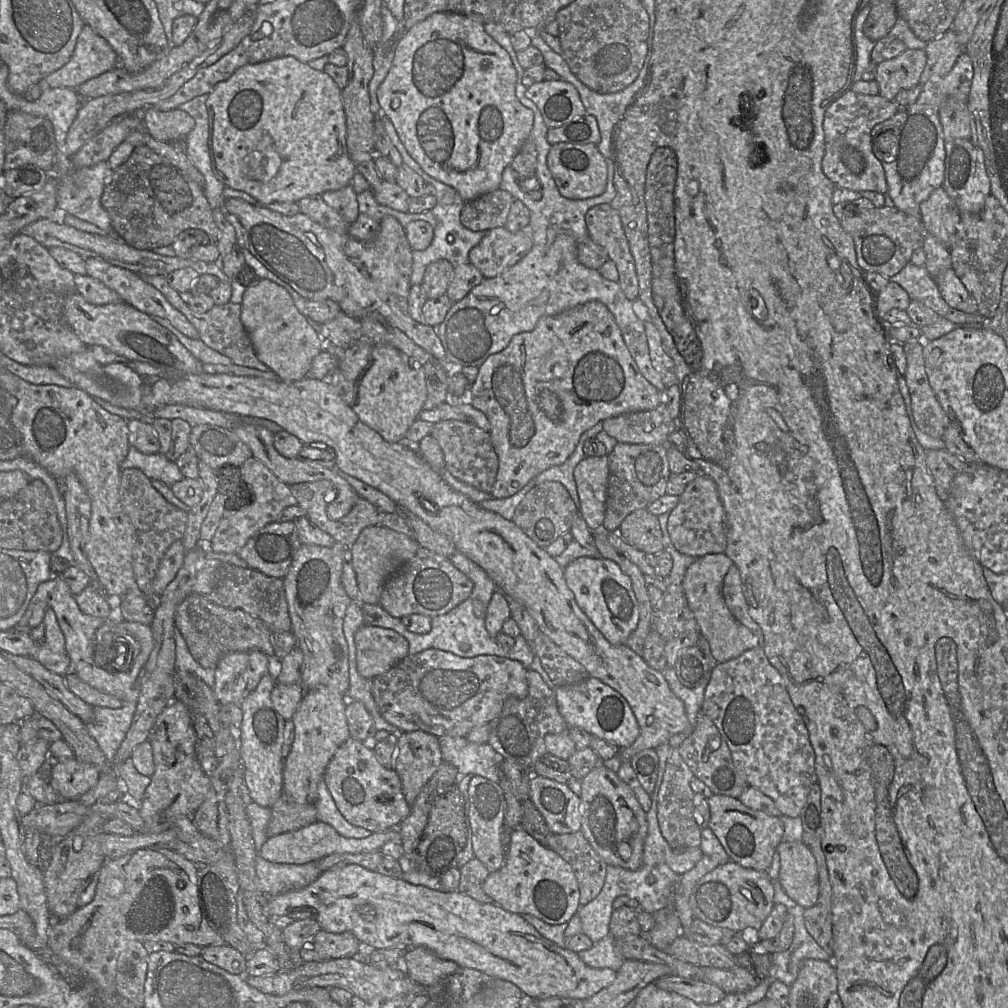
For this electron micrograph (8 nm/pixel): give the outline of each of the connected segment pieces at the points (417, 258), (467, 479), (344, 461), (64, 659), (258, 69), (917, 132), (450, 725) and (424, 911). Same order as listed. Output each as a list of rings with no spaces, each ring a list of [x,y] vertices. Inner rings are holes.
[[[383,116],[384,128],[391,142],[396,147],[397,151],[402,156],[403,162],[417,174],[419,174],[427,183],[431,184],[434,188],[434,196],[437,199],[436,206],[426,212],[417,214],[417,220],[428,222],[434,230],[434,237],[431,245],[423,250],[413,250],[413,266],[411,274],[411,286],[420,285],[424,278],[426,268],[432,262],[437,260],[445,259],[455,267],[462,264],[469,263],[469,252],[476,246],[482,238],[486,235],[486,231],[472,231],[463,226],[460,220],[462,208],[465,205],[465,201],[460,194],[453,187],[446,185],[433,177],[429,176],[421,166],[411,157],[404,144],[400,140],[396,129],[393,126],[391,120]]]
[[[445,420],[433,424],[430,434],[444,454],[445,466],[457,479],[478,490],[491,493],[499,468],[499,460],[488,431],[471,421]]]
[[[99,345],[87,346],[82,352],[69,355],[53,364],[54,370],[75,387],[92,397],[98,397],[124,409],[153,413],[167,404],[223,411],[243,416],[271,420],[296,436],[304,445],[321,442],[335,451],[335,462],[344,473],[380,490],[399,507],[412,512],[432,529],[445,534],[457,551],[481,567],[505,595],[522,603],[537,623],[538,629],[558,647],[578,661],[594,677],[619,692],[629,703],[640,727],[640,734],[632,745],[622,748],[619,757],[629,762],[638,752],[655,749],[675,734],[685,731],[689,725],[683,702],[672,692],[663,674],[650,666],[629,647],[613,645],[601,634],[587,615],[578,606],[574,593],[568,587],[563,568],[545,549],[535,544],[512,520],[483,509],[464,494],[454,490],[406,442],[390,443],[378,432],[364,424],[353,408],[346,404],[328,380],[304,377],[297,381],[268,380],[261,377],[236,376],[225,373],[189,374],[183,377],[168,377],[157,368],[140,361],[128,360]]]
[[[47,608],[42,622],[38,627],[30,629],[29,635],[35,643],[32,658],[56,674],[65,676],[72,672],[65,638],[53,609]]]
[[[292,56],[245,65],[232,76],[216,84],[206,102],[209,126],[210,159],[215,177],[226,187],[244,191],[264,204],[295,202],[310,196],[322,196],[324,192],[342,189],[351,184],[357,166],[351,159],[346,142],[346,115],[342,101],[342,90],[324,71],[315,70]]]
[[[915,102],[875,125],[871,136],[873,152],[882,163],[887,194],[894,206],[909,215],[920,217],[921,204],[944,182],[946,150],[939,107]]]
[[[429,648],[406,656],[389,671],[373,678],[371,693],[382,717],[403,732],[423,730],[437,737],[466,737],[473,727],[496,719],[507,698],[527,696],[527,670],[521,662],[506,657],[461,657]]]
[[[348,864],[321,872],[310,885],[268,898],[267,915],[281,917],[297,911],[310,911],[322,930],[331,933],[351,932],[367,949],[425,947],[459,967],[477,969],[488,977],[509,981],[523,994],[535,1000],[549,997],[586,1000],[611,985],[617,973],[608,968],[592,968],[576,952],[561,948],[544,938],[523,916],[509,912],[498,904],[482,903],[455,891],[438,891],[413,885],[372,871],[358,864]]]

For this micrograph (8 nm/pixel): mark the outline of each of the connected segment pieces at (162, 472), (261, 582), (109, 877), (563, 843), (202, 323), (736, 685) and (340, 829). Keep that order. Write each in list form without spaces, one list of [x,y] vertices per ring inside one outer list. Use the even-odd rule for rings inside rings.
[[[129,447],[128,454],[121,463],[122,470],[127,468],[140,469],[152,480],[152,485],[163,497],[179,509],[189,512],[190,507],[183,503],[171,490],[171,485],[184,478],[175,462],[170,461],[165,454],[143,454],[135,447]]]
[[[230,563],[220,564],[217,567],[217,583],[207,598],[225,608],[242,609],[262,620],[272,633],[292,630],[284,581],[281,578],[267,576],[250,567],[242,568]]]
[[[137,849],[132,851],[125,856],[114,859],[114,860],[105,860],[99,870],[99,879],[97,887],[95,890],[95,896],[93,900],[86,904],[83,907],[78,907],[71,915],[65,918],[55,918],[50,914],[50,927],[48,933],[48,950],[56,955],[58,958],[63,960],[65,963],[70,965],[72,968],[77,970],[86,980],[92,982],[98,990],[102,991],[105,995],[117,995],[116,989],[116,968],[118,957],[123,950],[127,947],[129,942],[139,940],[139,941],[167,941],[172,944],[195,944],[199,945],[202,948],[208,946],[214,946],[220,943],[220,937],[210,928],[207,921],[202,917],[200,906],[199,906],[199,897],[198,897],[198,887],[190,881],[188,875],[177,866],[174,862],[169,860],[158,850],[152,849]],[[179,880],[185,882],[185,887],[179,889],[177,883]]]
[[[578,831],[571,834],[550,834],[547,847],[571,865],[579,886],[580,906],[585,906],[595,899],[604,886],[608,865],[594,851],[583,833]]]
[[[140,276],[146,283],[152,285],[154,288],[159,290],[171,303],[171,305],[175,307],[178,311],[180,311],[188,319],[188,321],[197,329],[199,333],[199,339],[203,341],[203,343],[205,343],[208,347],[216,350],[220,354],[227,356],[236,365],[255,368],[265,372],[272,371],[256,356],[248,333],[246,332],[241,321],[241,304],[235,304],[230,301],[223,305],[214,305],[214,307],[206,313],[196,313],[190,308],[187,303],[185,303],[181,299],[180,293],[170,286],[165,276]]]
[[[762,646],[715,665],[705,689],[701,710],[718,729],[729,748],[735,768],[745,781],[770,797],[782,816],[798,817],[811,786],[816,782],[815,753],[804,721],[793,705],[781,675],[768,661]]]
[[[324,776],[318,783],[318,800],[316,802],[317,820],[330,824],[340,835],[346,838],[365,838],[371,831],[352,825],[339,811]]]

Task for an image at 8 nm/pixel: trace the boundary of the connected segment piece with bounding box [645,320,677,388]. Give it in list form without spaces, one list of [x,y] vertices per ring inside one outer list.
[[[648,320],[645,321],[645,329],[653,367],[661,375],[661,379],[667,388],[677,384],[674,361],[664,350],[657,327],[651,320]]]

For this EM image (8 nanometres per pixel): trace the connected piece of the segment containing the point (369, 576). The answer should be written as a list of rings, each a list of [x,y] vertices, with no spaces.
[[[381,524],[364,528],[349,549],[352,553],[352,566],[356,574],[360,602],[379,604],[385,581],[412,559],[419,547],[414,537],[408,537]]]

